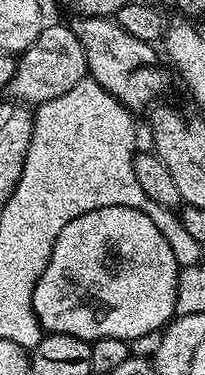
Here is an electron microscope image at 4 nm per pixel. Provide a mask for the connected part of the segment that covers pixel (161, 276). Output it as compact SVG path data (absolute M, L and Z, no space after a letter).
M97 208L93 212L85 212L85 216L77 216L77 220L69 220L65 228L61 228L61 236L57 236L57 244L53 244L53 252L49 256L49 264L45 272L37 280L33 288L33 300L31 307L37 316L40 327L48 334L68 334L83 338L87 342L96 342L98 338L120 338L130 343L134 338L146 339L148 334L162 331L167 323L176 317L175 301L178 296L179 266L174 259L169 242L162 236L160 229L145 216L145 212L137 212L137 208Z

